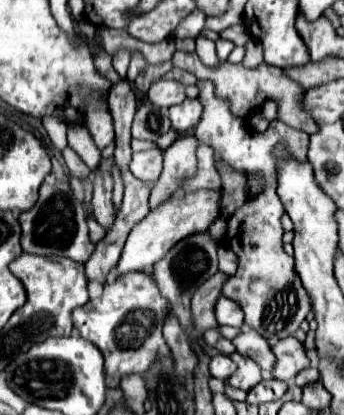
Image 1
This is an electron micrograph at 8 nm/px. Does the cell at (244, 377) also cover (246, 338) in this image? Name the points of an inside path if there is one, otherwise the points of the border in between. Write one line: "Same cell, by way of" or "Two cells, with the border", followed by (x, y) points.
Two cells, with the border (236, 352), (238, 352), (240, 355), (244, 355), (244, 357), (252, 358), (261, 367), (261, 372), (265, 375)

